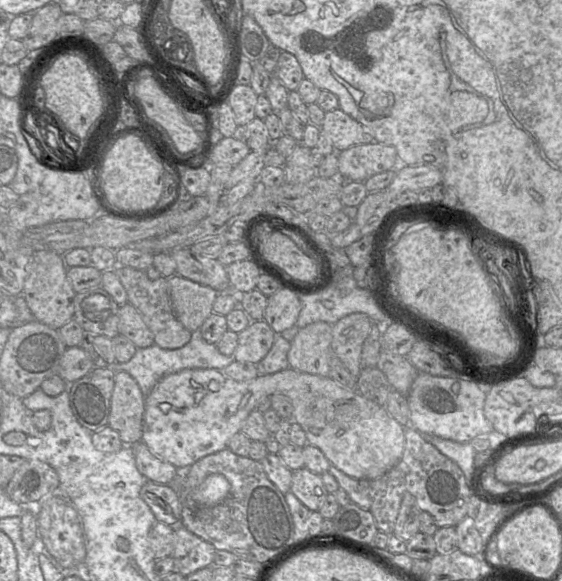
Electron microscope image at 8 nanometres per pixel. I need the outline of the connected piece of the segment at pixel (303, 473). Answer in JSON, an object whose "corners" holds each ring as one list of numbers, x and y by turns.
{"corners":[[305,467,293,471,290,491,311,511,318,511,328,494,321,475]]}

